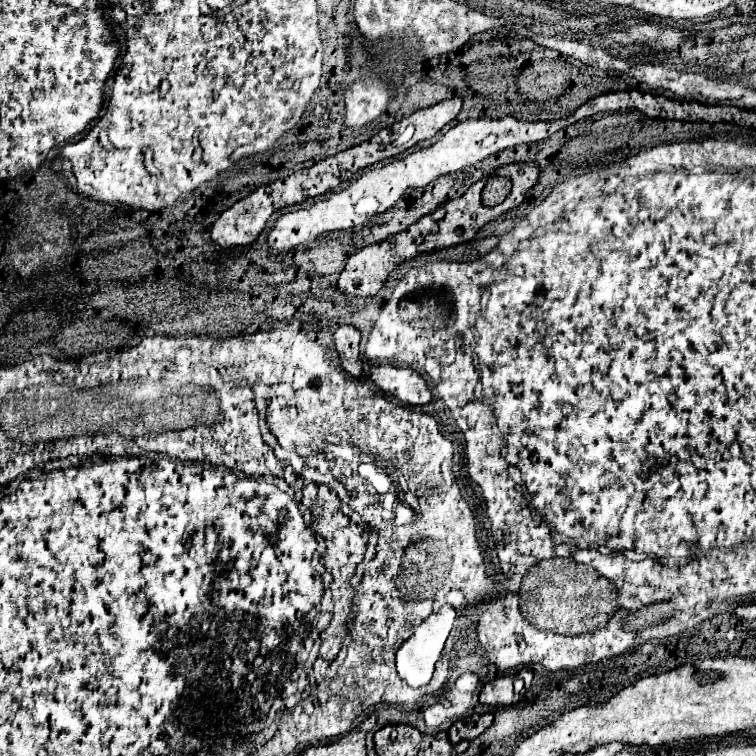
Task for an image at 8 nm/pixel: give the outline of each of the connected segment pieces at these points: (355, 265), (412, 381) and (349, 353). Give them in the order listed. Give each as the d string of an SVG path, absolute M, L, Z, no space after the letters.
M366 248L348 258L346 268L338 278L338 288L346 296L376 296L388 274L396 268L382 264L364 264L364 250Z
M378 366L370 370L370 378L384 394L390 394L406 404L422 406L432 400L426 380L410 368L402 370L392 366Z
M340 326L334 332L334 344L342 366L352 376L360 376L364 372L364 362L360 360L360 332L354 326Z

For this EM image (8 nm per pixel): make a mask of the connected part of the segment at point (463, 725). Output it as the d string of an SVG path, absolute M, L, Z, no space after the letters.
M472 714L472 716L466 716L458 722L454 722L448 730L450 744L458 744L460 740L478 738L492 724L492 720L494 720L492 714Z

